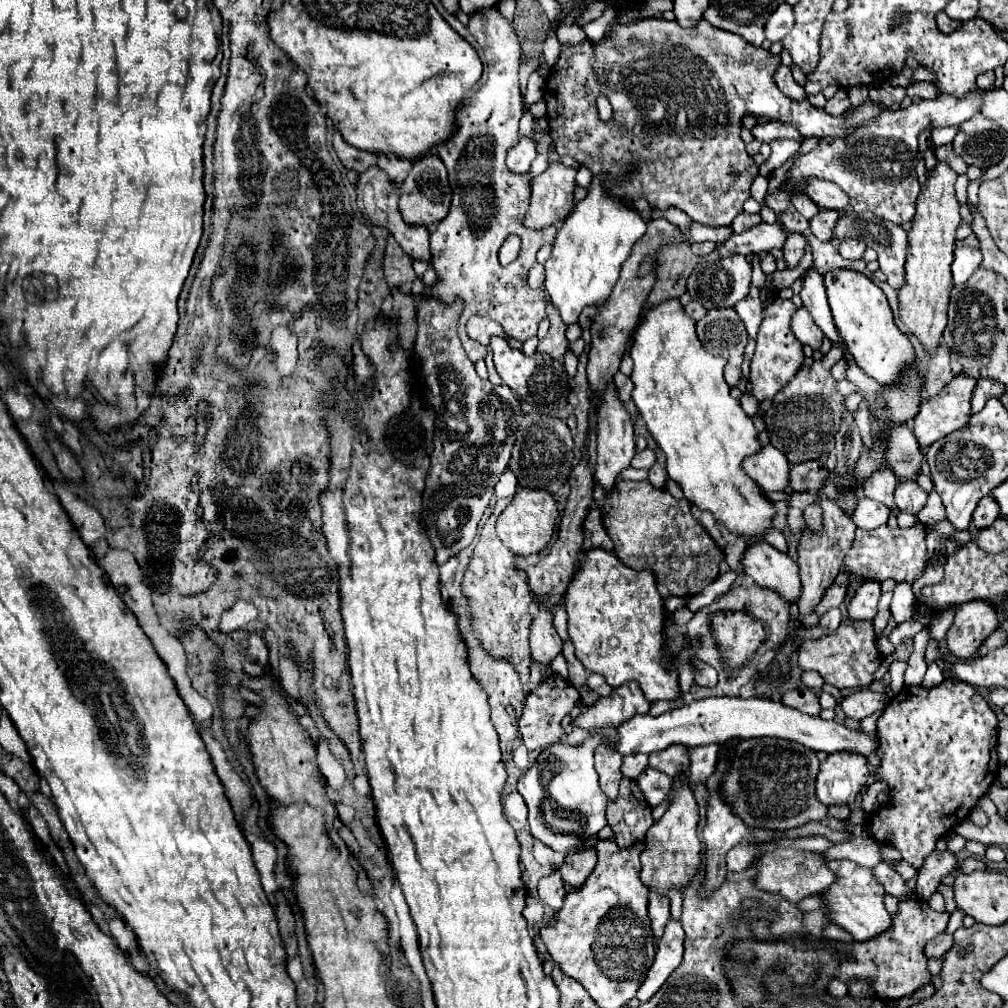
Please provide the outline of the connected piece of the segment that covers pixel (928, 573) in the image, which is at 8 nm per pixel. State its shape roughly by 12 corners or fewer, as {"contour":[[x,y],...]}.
{"contour":[[943,556],[937,557],[912,586],[919,598],[921,588],[939,583],[944,576]]}

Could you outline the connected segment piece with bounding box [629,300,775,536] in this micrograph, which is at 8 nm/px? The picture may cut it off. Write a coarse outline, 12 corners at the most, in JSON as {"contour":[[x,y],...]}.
{"contour":[[679,300],[635,328],[633,402],[685,498],[771,528],[761,448]]}

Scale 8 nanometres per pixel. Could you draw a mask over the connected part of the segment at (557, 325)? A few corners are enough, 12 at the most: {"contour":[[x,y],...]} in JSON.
{"contour":[[553,308],[547,336],[539,342],[537,352],[549,354],[563,362],[569,342],[565,338],[567,326]]}

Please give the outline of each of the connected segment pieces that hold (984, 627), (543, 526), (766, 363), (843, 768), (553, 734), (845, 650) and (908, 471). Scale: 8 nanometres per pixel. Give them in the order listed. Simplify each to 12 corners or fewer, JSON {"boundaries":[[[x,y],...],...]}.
{"boundaries":[[[981,600],[961,604],[945,636],[969,660],[995,632],[997,616]],[[521,492],[497,518],[497,536],[519,556],[553,536],[557,504]],[[775,298],[763,312],[751,394],[763,402],[797,374],[797,306]],[[829,754],[817,774],[817,800],[853,804],[867,784],[867,758]],[[551,674],[525,698],[527,750],[561,742],[579,692]],[[869,620],[799,648],[801,670],[839,690],[865,688],[881,664]],[[893,426],[887,466],[915,478],[923,452],[909,426]]]}

